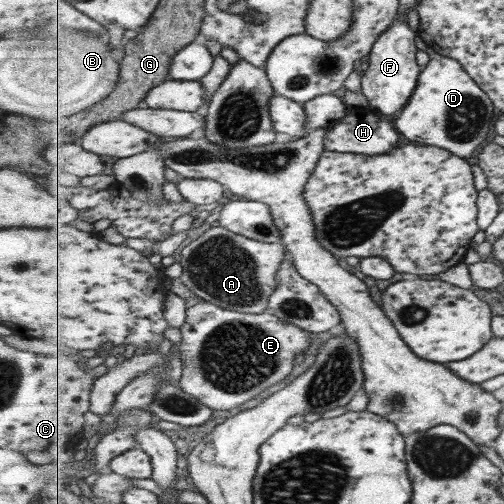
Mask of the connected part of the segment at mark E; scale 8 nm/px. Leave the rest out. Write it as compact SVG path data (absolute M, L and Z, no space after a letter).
M205 300L187 309L187 318L180 331L182 340L178 350L183 371L179 386L190 396L215 410L239 408L241 404L257 398L265 390L283 382L291 374L297 354L309 350L313 336L303 328L279 319L273 312L261 314L237 312Z

